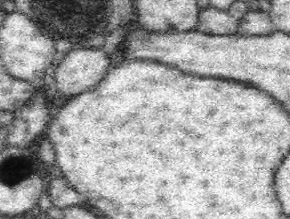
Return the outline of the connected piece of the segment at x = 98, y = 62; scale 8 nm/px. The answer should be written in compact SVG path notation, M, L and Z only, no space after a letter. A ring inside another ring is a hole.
M101 44L77 48L64 55L55 73L56 87L65 95L87 91L103 79L111 54Z

